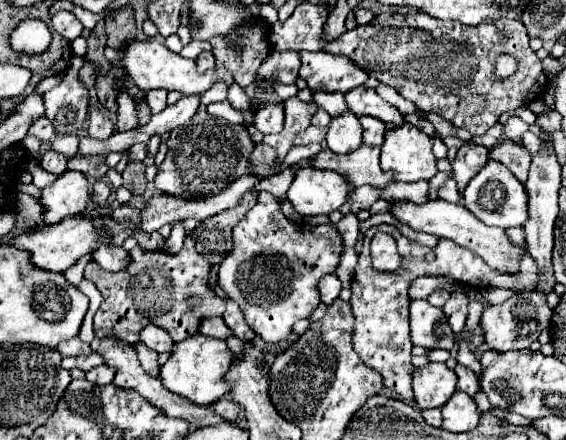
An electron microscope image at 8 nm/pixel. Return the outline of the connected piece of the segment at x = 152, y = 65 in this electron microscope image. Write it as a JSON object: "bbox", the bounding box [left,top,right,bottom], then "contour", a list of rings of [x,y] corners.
{"bbox":[105,39,235,95],"contour":[[[155,39],[145,41],[145,43],[133,41],[133,43],[129,43],[129,47],[121,55],[117,55],[117,51],[107,47],[105,57],[109,61],[121,59],[125,71],[131,75],[135,85],[145,93],[151,89],[165,89],[165,91],[179,91],[181,95],[199,95],[199,93],[205,93],[207,89],[211,89],[213,83],[217,83],[217,81],[225,81],[225,85],[231,85],[235,81],[227,69],[217,69],[217,67],[199,75],[193,59],[185,59],[185,57],[169,51],[165,45],[157,43]]]}

